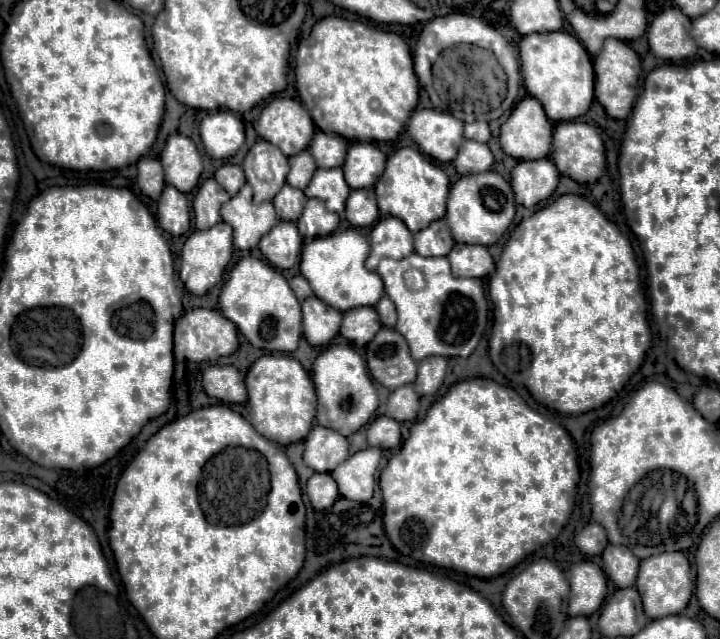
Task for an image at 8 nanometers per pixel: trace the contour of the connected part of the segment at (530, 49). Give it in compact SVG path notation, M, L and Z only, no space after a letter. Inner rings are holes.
M563 30L523 36L519 44L519 56L525 88L529 90L531 96L535 96L543 104L549 120L553 122L573 120L589 110L593 102L593 82L595 82L591 64L593 60L575 36Z

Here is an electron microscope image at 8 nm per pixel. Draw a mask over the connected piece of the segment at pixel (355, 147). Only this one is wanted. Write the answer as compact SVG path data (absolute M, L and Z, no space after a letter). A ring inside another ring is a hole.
M371 142L351 144L343 172L351 188L373 188L385 170L385 154Z

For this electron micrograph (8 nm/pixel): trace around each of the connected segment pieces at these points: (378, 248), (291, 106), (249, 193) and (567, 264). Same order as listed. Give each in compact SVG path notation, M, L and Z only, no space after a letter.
M395 216L381 218L371 230L369 240L371 252L365 262L369 270L375 270L381 258L405 258L413 252L413 234Z
M277 96L263 108L255 130L285 156L291 156L309 146L315 134L315 124L299 100Z
M249 184L221 208L221 218L233 226L233 244L239 250L253 250L259 238L279 222L271 202L253 204L253 190Z
M565 194L557 198L551 206L537 210L531 218L525 218L509 236L505 250L501 254L501 260L496 263L495 271L490 275L488 286L489 298L495 306L493 310L493 330L491 330L491 340L489 340L489 356L497 370L503 370L503 374L513 382L513 384L523 384L531 392L531 396L557 410L563 414L585 414L589 410L595 410L603 404L607 404L639 370L645 358L645 352L651 344L651 332L647 326L647 300L641 292L639 284L639 266L635 260L635 252L629 244L629 240L619 232L619 228L609 222L609 219L601 210L587 198Z

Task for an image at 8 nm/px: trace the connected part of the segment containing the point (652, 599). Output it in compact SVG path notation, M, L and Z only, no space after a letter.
M663 552L663 554L641 560L641 568L637 576L637 590L643 598L643 610L649 618L681 614L693 594L691 566L685 552Z

